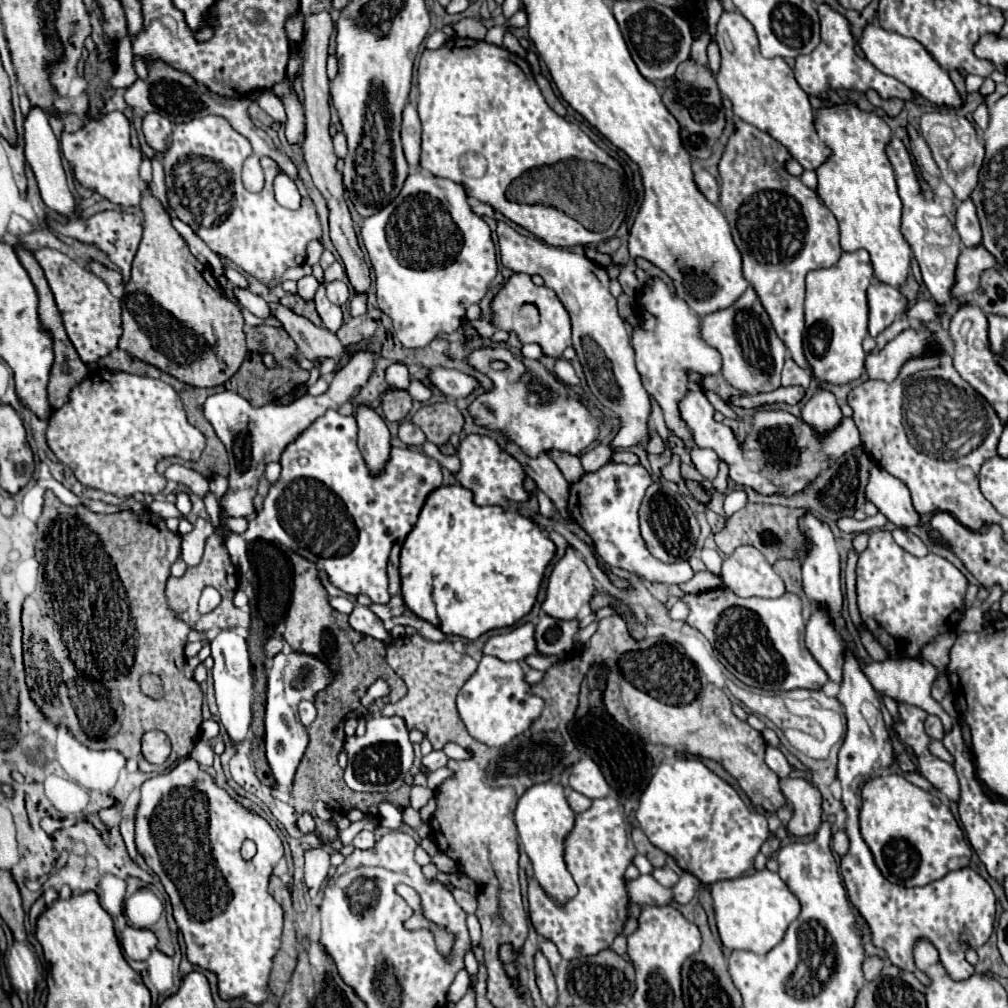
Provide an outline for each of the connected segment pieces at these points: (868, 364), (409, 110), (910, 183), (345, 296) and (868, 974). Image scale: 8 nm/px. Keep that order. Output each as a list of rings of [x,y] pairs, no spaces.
[[[907,328],[895,340],[891,340],[883,350],[869,352],[865,356],[865,372],[873,380],[893,382],[901,370],[901,364],[913,356],[927,352],[927,338],[923,330]]]
[[[407,104],[403,110],[403,122],[401,122],[401,140],[405,158],[409,164],[419,164],[419,148],[421,148],[421,122],[417,116],[417,110],[413,104]]]
[[[899,138],[891,140],[891,144],[887,146],[887,156],[893,164],[899,196],[903,200],[901,232],[903,232],[905,240],[909,242],[919,266],[921,266],[921,274],[923,274],[923,282],[925,282],[927,290],[933,294],[933,298],[939,304],[947,304],[949,300],[953,300],[949,294],[949,288],[953,286],[953,274],[955,274],[957,256],[959,256],[959,248],[961,248],[961,240],[955,230],[955,206],[951,204],[949,198],[935,196],[933,200],[925,200],[921,196],[913,160]]]
[[[335,280],[335,282],[327,284],[327,298],[329,298],[333,304],[343,306],[343,304],[349,302],[349,296],[351,296],[351,294],[349,294],[349,288],[347,288],[345,282]]]
[[[877,956],[867,958],[867,960],[863,962],[863,974],[865,974],[865,980],[867,980],[867,982],[875,980],[875,978],[879,976],[881,968],[883,968],[883,960],[881,960],[881,958],[877,958]]]

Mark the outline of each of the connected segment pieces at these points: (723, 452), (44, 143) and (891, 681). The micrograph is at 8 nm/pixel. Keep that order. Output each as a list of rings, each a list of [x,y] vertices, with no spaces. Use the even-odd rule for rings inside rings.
[[[689,390],[687,398],[683,398],[679,404],[679,410],[681,418],[695,434],[695,444],[699,448],[715,450],[729,466],[729,478],[737,486],[753,488],[757,494],[793,496],[803,492],[823,470],[827,470],[837,458],[859,444],[859,430],[855,422],[845,416],[833,430],[821,434],[801,416],[797,418],[787,410],[759,408],[745,434],[745,440],[739,442],[729,426],[713,420],[713,406],[705,398],[703,390]]]
[[[31,106],[29,114],[23,120],[23,140],[25,140],[25,158],[29,162],[29,166],[35,172],[39,190],[41,190],[41,198],[45,202],[45,206],[57,214],[61,214],[65,220],[71,220],[77,214],[77,200],[73,198],[69,186],[67,186],[67,178],[61,166],[61,156],[59,156],[59,142],[53,134],[53,130],[49,128],[47,122],[47,114],[41,106]]]
[[[860,657],[859,661],[862,665],[864,674],[869,678],[873,688],[881,694],[881,696],[889,696],[893,698],[895,702],[905,702],[905,704],[911,704],[911,706],[917,706],[921,710],[925,710],[927,714],[937,714],[944,726],[945,733],[949,732],[954,724],[954,719],[949,718],[949,714],[943,712],[943,708],[939,706],[939,702],[935,702],[931,698],[931,684],[943,676],[945,672],[935,668],[931,662],[927,662],[925,658],[905,658],[905,660],[885,660],[885,662],[872,661],[869,664],[865,664]]]

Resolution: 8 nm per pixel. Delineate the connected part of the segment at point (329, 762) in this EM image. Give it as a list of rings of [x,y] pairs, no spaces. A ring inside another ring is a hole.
[[[297,552],[289,554],[293,570],[295,570],[295,578],[293,578],[293,600],[291,600],[291,608],[287,614],[287,628],[285,628],[285,642],[297,650],[297,652],[309,652],[315,656],[321,656],[321,660],[329,660],[329,664],[333,664],[333,668],[337,668],[339,676],[337,680],[325,688],[325,692],[321,692],[321,696],[317,698],[317,720],[311,724],[309,728],[309,746],[305,750],[305,756],[297,768],[295,780],[293,780],[293,788],[291,788],[291,796],[295,800],[295,810],[297,812],[308,812],[312,815],[316,822],[316,834],[321,836],[321,840],[325,844],[331,844],[331,840],[335,838],[335,830],[327,824],[327,821],[319,819],[314,811],[314,804],[317,800],[323,800],[333,812],[341,812],[345,814],[351,808],[359,808],[361,812],[367,812],[369,816],[377,814],[377,806],[381,800],[391,800],[395,808],[405,810],[409,806],[409,786],[403,784],[399,790],[391,792],[391,794],[369,794],[369,792],[353,792],[345,780],[343,780],[343,770],[337,764],[337,754],[343,748],[343,720],[347,718],[349,712],[357,710],[361,706],[361,698],[365,694],[365,690],[381,676],[391,692],[387,696],[387,702],[397,702],[405,696],[407,688],[405,682],[389,668],[389,664],[385,662],[385,644],[355,632],[349,624],[347,624],[347,616],[337,612],[331,604],[329,604],[329,596],[327,590],[323,588],[321,580],[319,580],[319,570],[313,562],[305,560],[303,556],[299,556]]]

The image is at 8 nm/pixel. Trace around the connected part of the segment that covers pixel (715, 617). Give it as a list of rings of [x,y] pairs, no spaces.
[[[717,588],[701,594],[685,594],[681,600],[689,606],[687,624],[711,642],[719,662],[743,684],[783,692],[793,688],[821,688],[829,680],[805,644],[801,652],[805,624],[801,600],[795,594],[785,592],[781,598],[739,598],[729,588]]]

